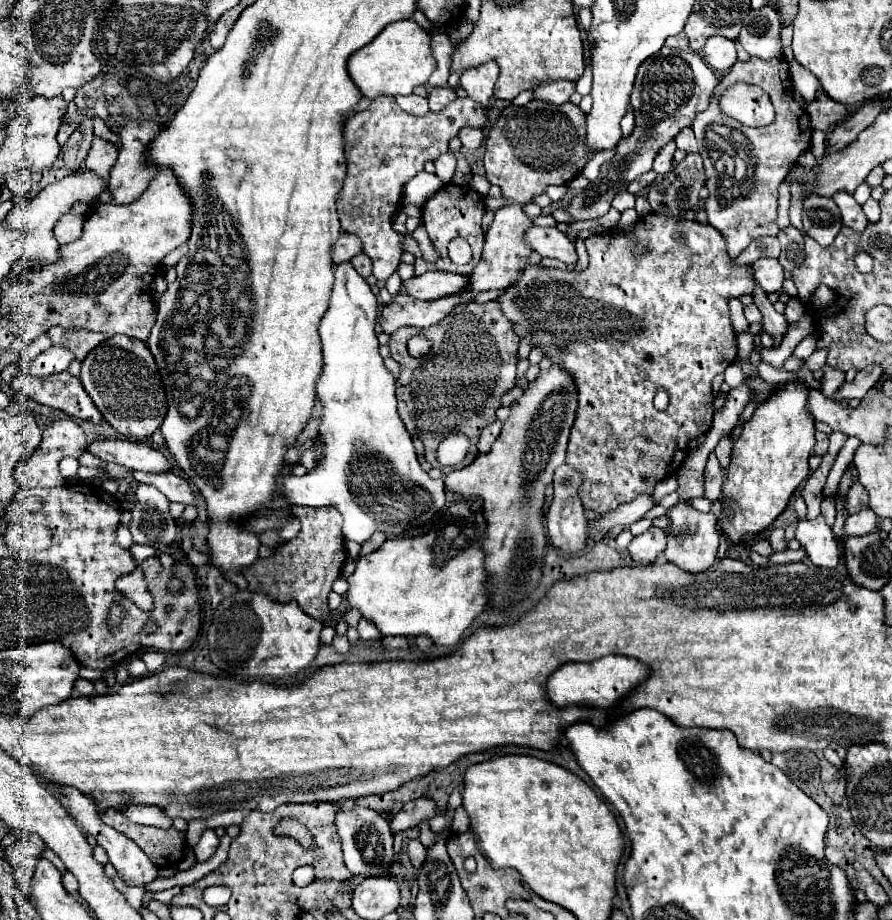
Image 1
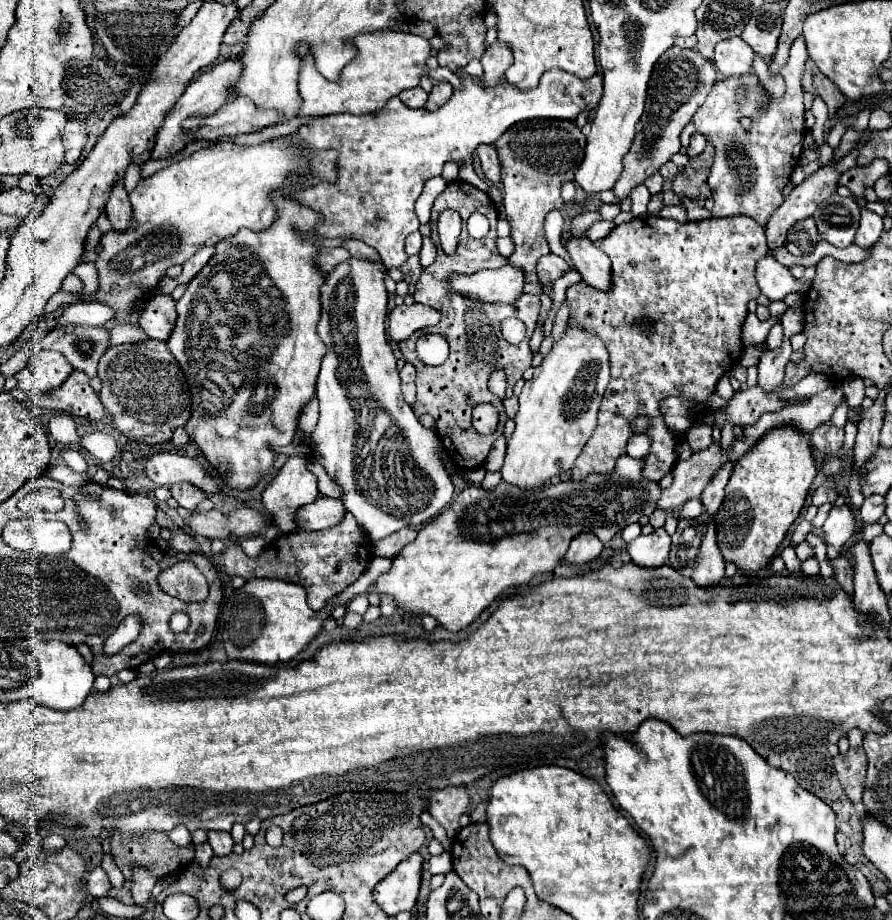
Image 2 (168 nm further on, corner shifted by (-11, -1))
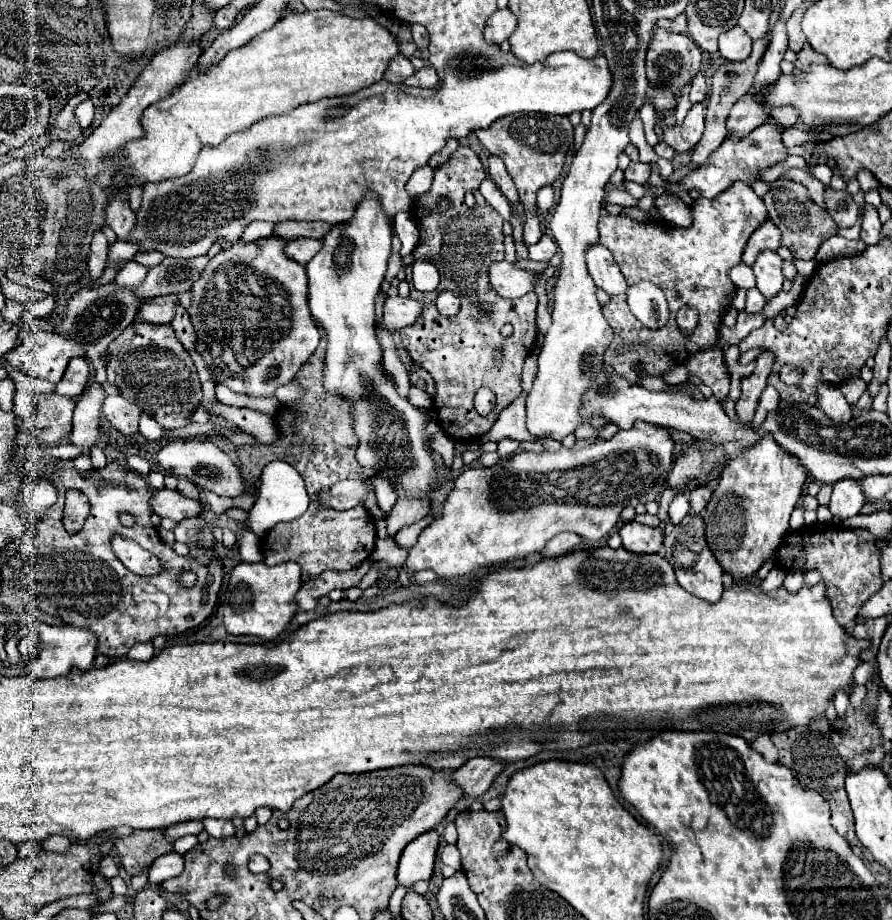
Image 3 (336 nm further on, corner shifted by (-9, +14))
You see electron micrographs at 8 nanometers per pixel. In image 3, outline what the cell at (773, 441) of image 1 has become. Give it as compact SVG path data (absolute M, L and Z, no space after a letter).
M763 436L757 444L729 460L705 508L705 536L709 548L723 568L733 572L735 580L757 572L773 550L777 550L789 530L789 516L801 496L805 478L805 466L785 452L773 436Z

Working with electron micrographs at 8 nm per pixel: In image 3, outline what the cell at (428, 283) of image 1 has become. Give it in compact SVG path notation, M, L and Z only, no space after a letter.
M499 260L489 266L489 284L501 298L521 298L533 290L535 278L537 274L519 270L507 260Z

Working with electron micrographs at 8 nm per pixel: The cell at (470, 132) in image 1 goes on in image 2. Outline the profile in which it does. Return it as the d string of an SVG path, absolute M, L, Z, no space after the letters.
M481 145L481 147L477 147L477 155L481 161L483 175L491 183L495 183L495 187L501 187L501 163L499 163L495 147L493 145Z

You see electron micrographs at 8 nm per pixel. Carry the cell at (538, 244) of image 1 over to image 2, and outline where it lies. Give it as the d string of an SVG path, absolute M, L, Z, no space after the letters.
M569 239L565 241L565 249L569 251L577 271L583 275L583 281L599 291L607 291L613 287L611 281L611 263L609 257L597 249L589 239Z

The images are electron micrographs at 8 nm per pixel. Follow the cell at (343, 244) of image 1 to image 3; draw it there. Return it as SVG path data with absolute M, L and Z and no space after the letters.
M295 238L287 242L287 256L297 260L299 264L307 264L319 250L323 248L323 240L315 240L315 238Z

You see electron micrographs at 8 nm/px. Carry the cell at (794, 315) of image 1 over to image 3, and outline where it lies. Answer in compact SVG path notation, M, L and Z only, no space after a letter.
M860 206L859 208L859 218L856 222L856 224L854 226L852 226L851 228L848 229L839 229L837 235L838 236L842 236L845 237L847 239L859 239L859 233L860 233L860 229L861 229L861 218L863 215L863 206Z

